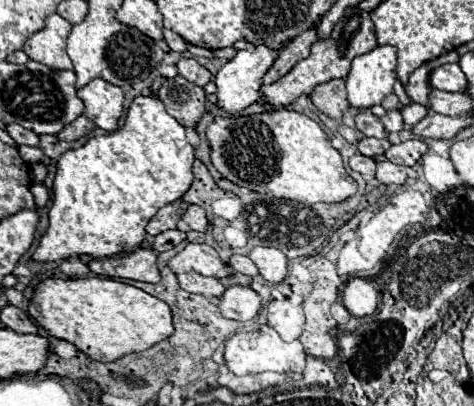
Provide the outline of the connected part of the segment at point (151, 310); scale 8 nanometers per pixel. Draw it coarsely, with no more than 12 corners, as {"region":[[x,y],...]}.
{"region":[[102,276],[44,280],[28,312],[100,362],[174,332],[166,302]]}

